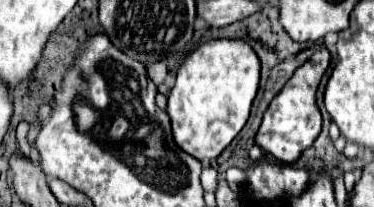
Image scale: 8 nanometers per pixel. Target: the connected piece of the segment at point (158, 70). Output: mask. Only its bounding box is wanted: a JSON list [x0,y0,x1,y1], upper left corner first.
[147,61,167,85]

